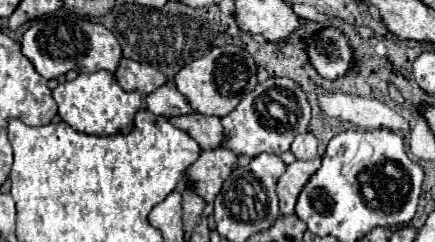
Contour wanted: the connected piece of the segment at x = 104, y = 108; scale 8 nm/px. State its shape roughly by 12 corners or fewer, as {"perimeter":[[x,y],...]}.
{"perimeter":[[106,70],[58,84],[60,118],[76,132],[130,130],[142,108]]}

